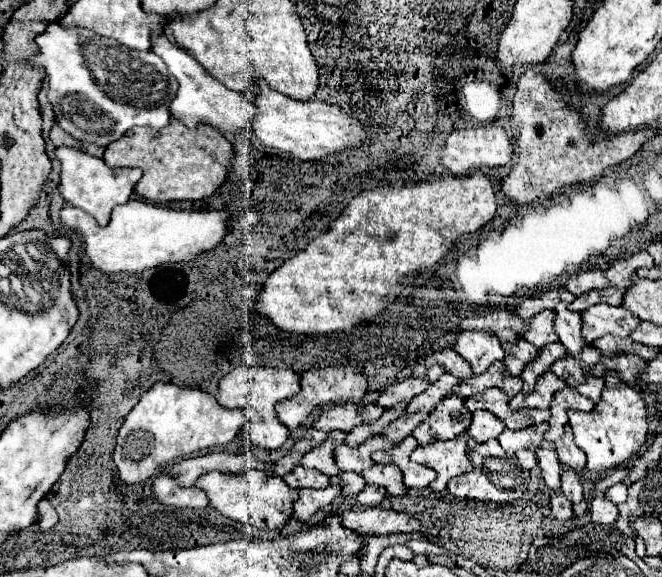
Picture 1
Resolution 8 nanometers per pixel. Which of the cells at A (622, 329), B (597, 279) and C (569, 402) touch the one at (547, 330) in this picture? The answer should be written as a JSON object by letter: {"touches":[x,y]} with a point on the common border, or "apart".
{"A":"apart","B":"apart","C":"apart"}

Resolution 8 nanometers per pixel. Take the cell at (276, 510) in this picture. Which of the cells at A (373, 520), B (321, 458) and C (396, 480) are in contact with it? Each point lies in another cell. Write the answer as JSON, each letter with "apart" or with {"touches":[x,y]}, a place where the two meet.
{"A":"apart","B":"apart","C":"apart"}

